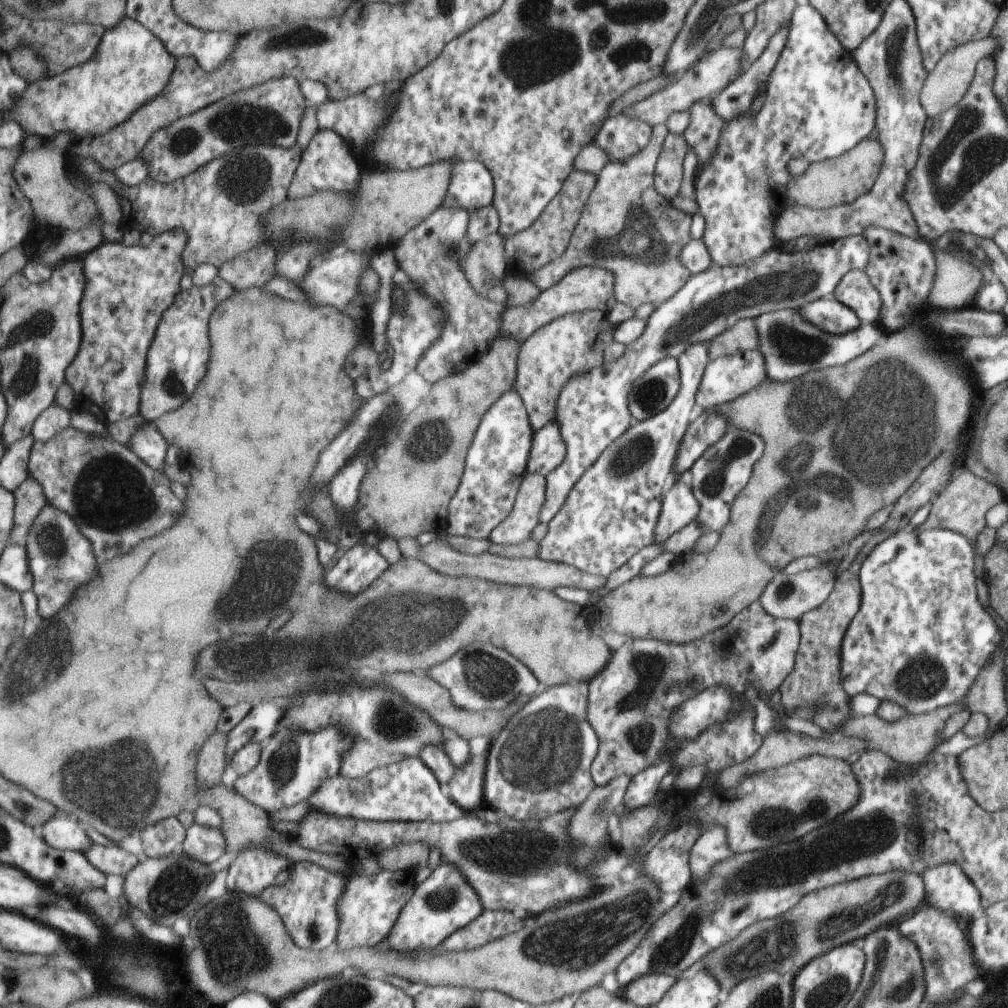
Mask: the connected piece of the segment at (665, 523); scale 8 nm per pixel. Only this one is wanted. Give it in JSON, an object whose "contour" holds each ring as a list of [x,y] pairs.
{"contour":[[[680,476],[680,479],[670,481],[664,493],[660,524],[655,532],[654,544],[666,541],[685,528],[692,520],[697,519],[699,511],[700,504],[688,478],[683,479]]]}

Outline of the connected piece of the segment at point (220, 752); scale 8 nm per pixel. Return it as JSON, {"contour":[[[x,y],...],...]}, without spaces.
{"contour":[[[214,734],[205,745],[200,757],[199,781],[203,789],[222,785],[228,770],[229,734]]]}

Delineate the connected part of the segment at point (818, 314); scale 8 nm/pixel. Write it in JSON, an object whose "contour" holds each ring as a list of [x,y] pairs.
{"contour":[[[834,294],[817,299],[814,303],[798,310],[812,325],[834,335],[851,332],[862,324],[856,314],[841,304]]]}

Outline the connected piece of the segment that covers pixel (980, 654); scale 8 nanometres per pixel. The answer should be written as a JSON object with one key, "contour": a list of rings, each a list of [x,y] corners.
{"contour":[[[947,529],[924,530],[919,534],[914,530],[903,530],[889,537],[883,538],[873,550],[863,559],[860,568],[861,605],[860,610],[849,624],[840,645],[841,650],[841,686],[849,698],[851,714],[856,717],[874,715],[881,707],[882,701],[894,701],[902,705],[909,715],[922,715],[939,707],[946,707],[958,701],[962,701],[970,688],[976,683],[980,672],[991,664],[994,652],[1003,640],[1003,632],[996,626],[996,622],[990,618],[990,614],[982,608],[976,594],[976,576],[974,576],[974,550],[970,542],[959,533]]]}

